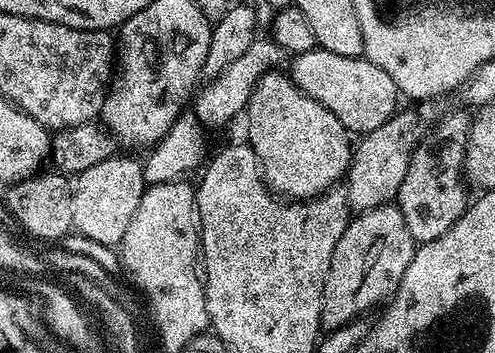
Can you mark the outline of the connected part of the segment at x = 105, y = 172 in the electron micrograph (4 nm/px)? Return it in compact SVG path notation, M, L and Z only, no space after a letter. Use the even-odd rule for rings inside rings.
M113 156L75 175L72 182L72 224L77 235L80 233L82 237L89 238L100 246L119 247L122 236L126 236L126 228L130 225L134 211L138 208L138 200L142 200L146 189L142 162L139 157L136 158Z

